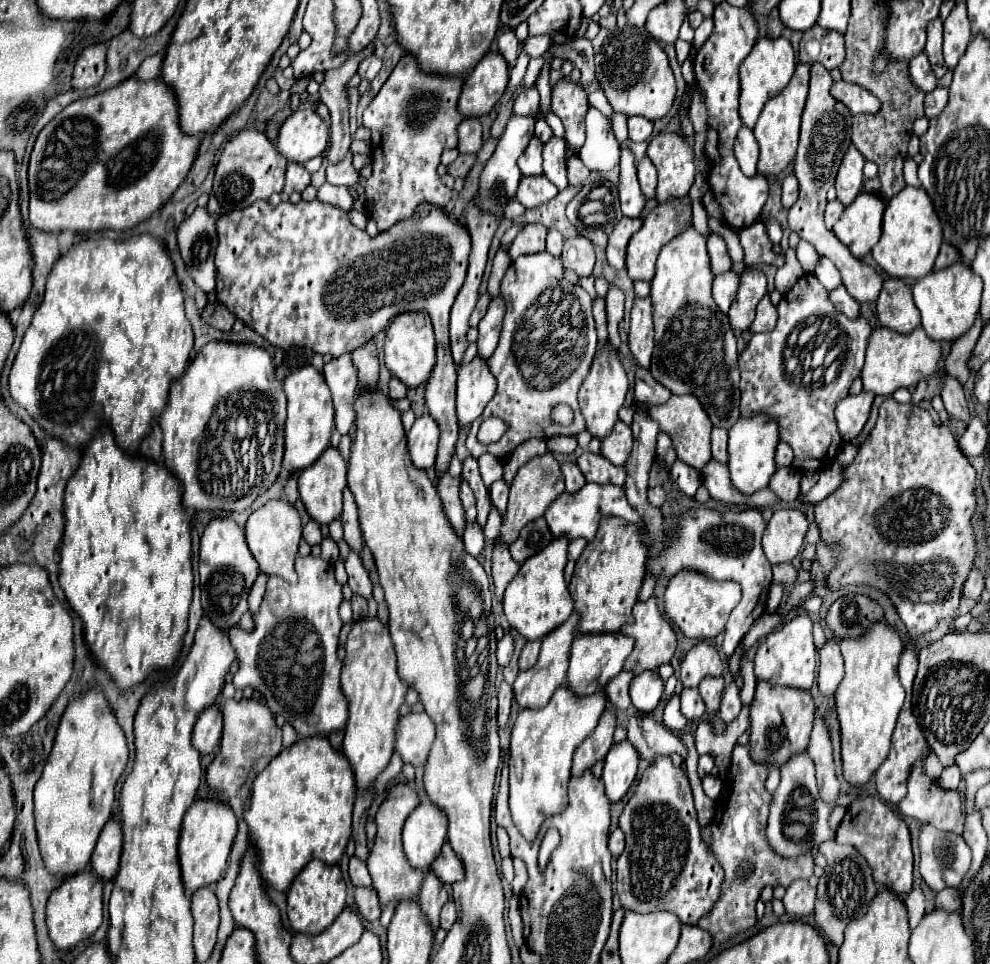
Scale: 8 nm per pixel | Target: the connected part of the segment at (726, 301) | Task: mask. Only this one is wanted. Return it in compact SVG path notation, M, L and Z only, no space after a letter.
M727 271L727 273L715 275L715 279L713 279L713 297L715 297L715 301L717 301L717 305L723 313L729 311L735 295L737 295L737 287L739 287L739 275L737 273Z

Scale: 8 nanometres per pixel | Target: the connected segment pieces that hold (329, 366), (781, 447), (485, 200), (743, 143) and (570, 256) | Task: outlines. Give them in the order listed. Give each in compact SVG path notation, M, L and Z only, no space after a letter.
M345 353L345 355L335 357L329 363L325 363L323 375L333 393L335 427L341 435L347 435L355 421L353 403L357 397L357 371L353 367L351 355Z
M779 441L777 443L777 451L775 451L775 463L777 463L777 467L791 465L791 461L793 461L793 449L785 441Z
M513 115L497 143L497 149L493 153L493 157L489 159L487 167L483 169L483 175L481 175L481 183L479 183L479 191L477 191L477 203L481 205L483 211L489 211L489 213L495 213L499 217L503 217L503 205L509 197L515 197L515 191L517 191L517 185L519 185L519 179L521 179L521 171L517 167L517 159L519 155L525 151L529 139L533 137L533 127L535 127L535 121L537 117L531 117L531 115Z
M745 125L741 127L741 131L737 133L737 139L735 139L735 157L741 165L741 169L745 171L745 175L755 175L759 145L753 135L753 129L749 129Z
M583 235L567 239L563 245L561 259L563 259L565 269L577 271L579 277L589 277L593 271L593 265L595 265L593 243Z

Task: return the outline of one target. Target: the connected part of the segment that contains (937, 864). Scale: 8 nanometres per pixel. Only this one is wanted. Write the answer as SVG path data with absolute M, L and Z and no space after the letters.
M923 825L919 833L919 847L921 875L931 891L959 885L971 863L971 851L963 835L937 831L931 825Z

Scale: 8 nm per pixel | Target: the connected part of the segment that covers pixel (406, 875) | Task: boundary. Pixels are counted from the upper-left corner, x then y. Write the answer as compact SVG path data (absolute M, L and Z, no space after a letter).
M395 785L393 789L389 789L387 799L383 801L383 805L377 811L377 837L375 837L375 845L369 851L369 859L367 859L367 867L373 879L373 887L379 893L379 903L381 909L393 901L401 903L407 899L417 899L417 891L421 889L425 871L417 871L415 867L409 865L409 861L405 859L403 853L403 843L401 843L401 831L403 831L403 823L409 817L409 813L419 805L419 795L411 785Z

